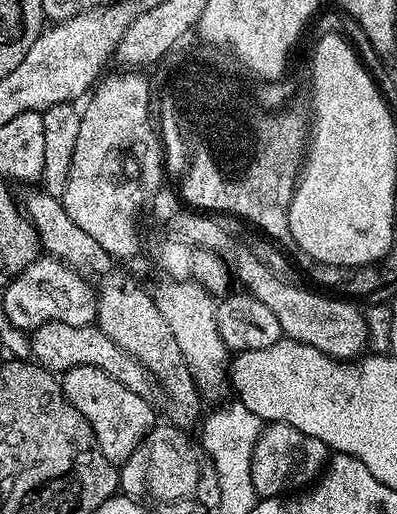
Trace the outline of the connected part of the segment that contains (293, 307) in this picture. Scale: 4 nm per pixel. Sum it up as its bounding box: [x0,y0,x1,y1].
[184,212,368,361]

